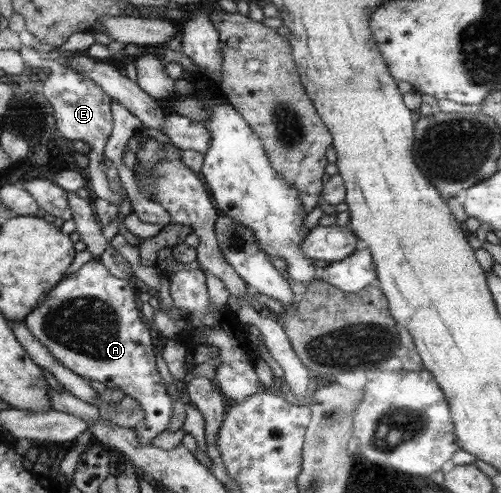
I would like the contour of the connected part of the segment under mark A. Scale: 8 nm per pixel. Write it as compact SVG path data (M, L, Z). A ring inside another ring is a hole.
M91 259L76 272L62 279L46 296L37 309L23 319L33 337L57 357L60 363L70 368L70 371L92 381L100 381L108 388L119 388L126 396L139 403L145 413L145 421L135 428L136 437L140 443L151 445L152 439L167 429L173 421L175 408L172 399L166 391L166 386L154 363L154 339L152 330L148 329L140 317L142 313L136 309L136 295L130 289L126 279L114 277L101 261Z

